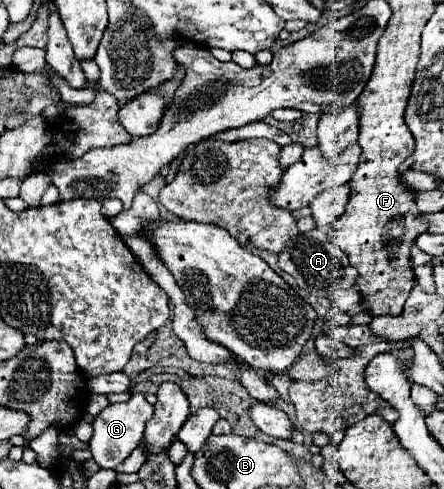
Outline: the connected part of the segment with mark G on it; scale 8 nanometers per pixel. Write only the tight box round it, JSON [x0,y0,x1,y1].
[89,393,153,469]

